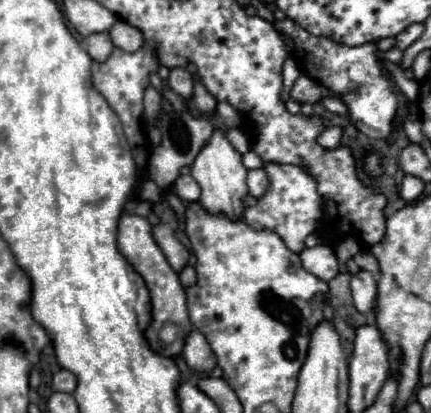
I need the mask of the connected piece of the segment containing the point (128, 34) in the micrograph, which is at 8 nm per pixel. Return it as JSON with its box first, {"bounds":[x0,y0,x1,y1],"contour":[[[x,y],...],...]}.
{"bounds":[109,20,143,52],"contour":[[[117,20],[115,24],[113,24],[113,28],[109,30],[109,36],[113,38],[113,44],[117,46],[117,48],[121,48],[121,50],[125,50],[125,52],[135,52],[135,50],[139,50],[141,46],[143,46],[143,34],[137,30],[137,28],[133,28],[133,26],[129,26],[127,22],[123,22],[123,20]]]}

